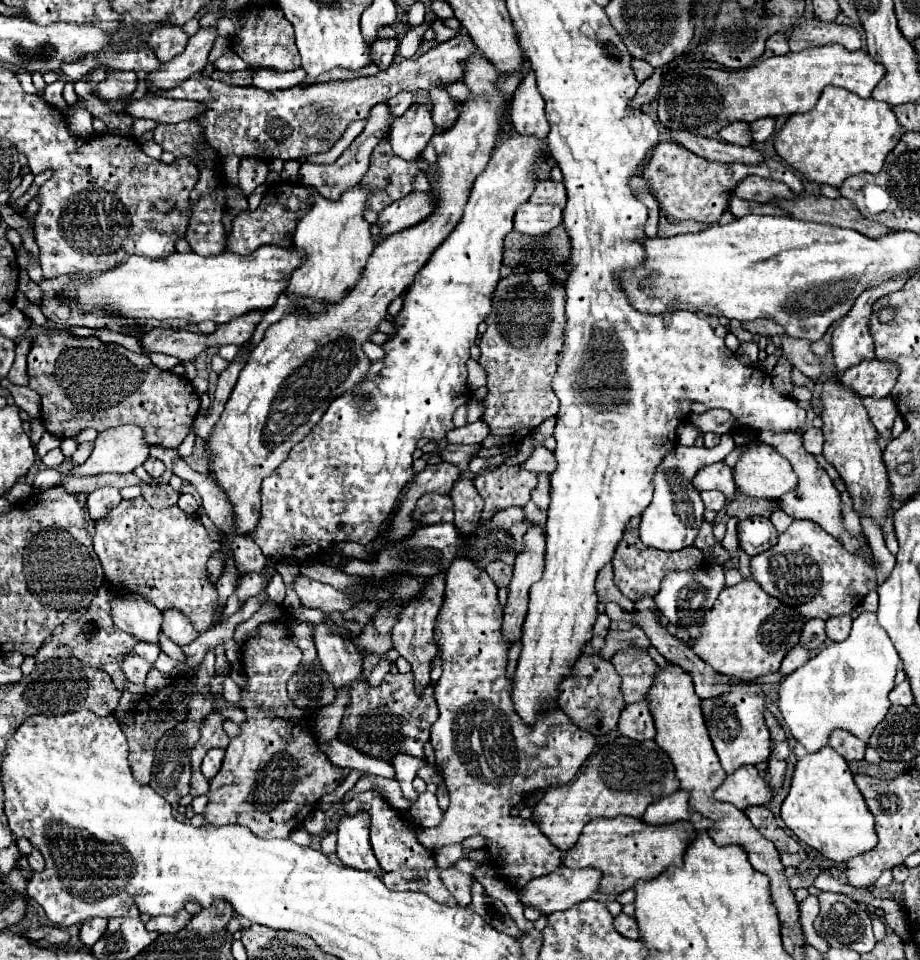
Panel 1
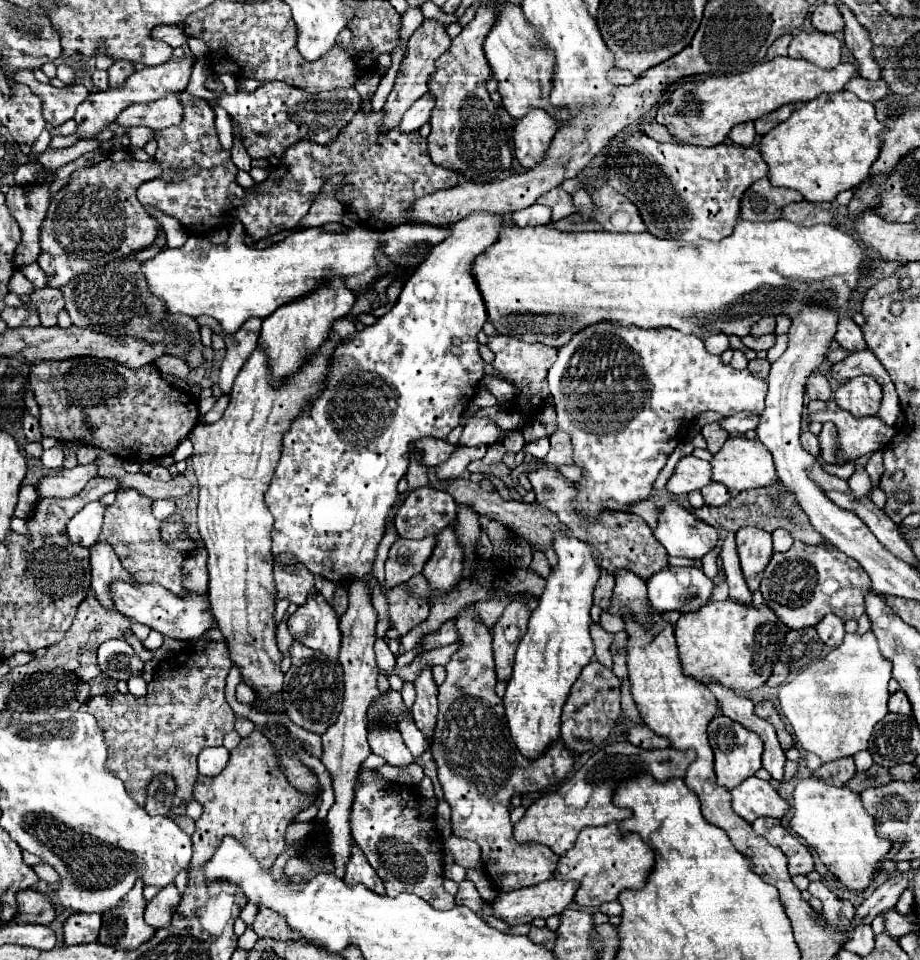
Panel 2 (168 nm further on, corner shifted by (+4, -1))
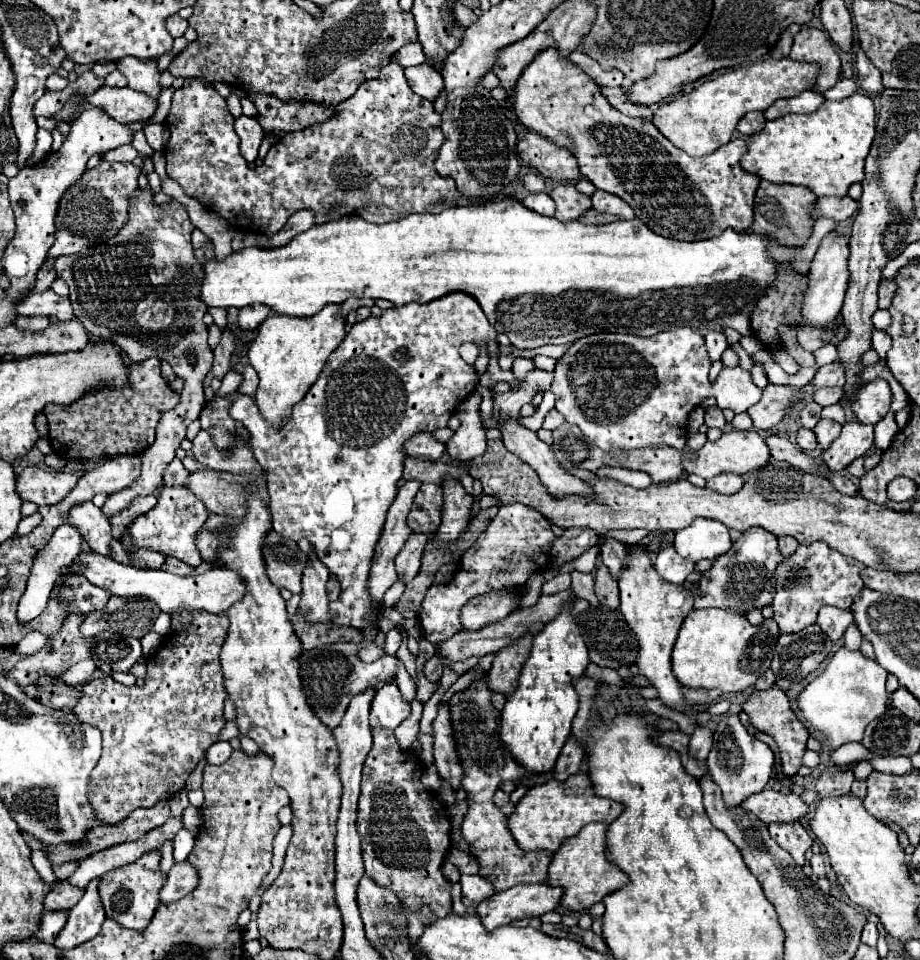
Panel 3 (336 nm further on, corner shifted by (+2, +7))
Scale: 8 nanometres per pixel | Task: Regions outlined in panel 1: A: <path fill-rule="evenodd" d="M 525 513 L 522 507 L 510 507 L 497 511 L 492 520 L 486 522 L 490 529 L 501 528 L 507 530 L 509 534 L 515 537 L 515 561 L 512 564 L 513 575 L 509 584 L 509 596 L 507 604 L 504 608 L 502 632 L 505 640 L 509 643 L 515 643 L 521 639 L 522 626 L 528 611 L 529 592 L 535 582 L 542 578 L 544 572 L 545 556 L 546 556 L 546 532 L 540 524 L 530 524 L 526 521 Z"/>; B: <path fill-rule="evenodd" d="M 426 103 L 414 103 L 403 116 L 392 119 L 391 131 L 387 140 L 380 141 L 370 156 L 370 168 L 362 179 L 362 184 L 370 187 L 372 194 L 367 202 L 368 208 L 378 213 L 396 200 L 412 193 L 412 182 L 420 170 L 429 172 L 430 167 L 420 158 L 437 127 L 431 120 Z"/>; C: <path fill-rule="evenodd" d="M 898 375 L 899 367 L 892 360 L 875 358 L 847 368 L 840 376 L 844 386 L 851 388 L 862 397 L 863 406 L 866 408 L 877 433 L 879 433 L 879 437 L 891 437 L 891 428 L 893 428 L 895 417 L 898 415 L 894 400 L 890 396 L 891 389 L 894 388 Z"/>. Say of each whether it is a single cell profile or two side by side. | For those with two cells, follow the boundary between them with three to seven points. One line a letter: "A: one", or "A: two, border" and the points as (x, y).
A: two, border (531, 524), (522, 536), (522, 547), (516, 553)
B: two, border (387, 139), (392, 151), (398, 157), (406, 160), (420, 158)
C: two, border (889, 396), (875, 398), (867, 395), (862, 397)

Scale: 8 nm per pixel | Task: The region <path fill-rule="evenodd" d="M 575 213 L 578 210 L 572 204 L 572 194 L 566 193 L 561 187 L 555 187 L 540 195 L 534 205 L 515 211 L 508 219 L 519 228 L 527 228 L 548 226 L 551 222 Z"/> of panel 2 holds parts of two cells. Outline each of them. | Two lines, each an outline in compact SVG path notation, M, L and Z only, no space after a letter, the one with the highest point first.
M555 187L548 193L543 193L537 198L537 203L551 207L551 221L560 221L564 217L578 213L574 204L572 204L572 194L566 193L561 187Z
M535 203L530 207L525 207L515 211L508 217L512 224L519 228L548 226L551 223L552 209L551 207Z

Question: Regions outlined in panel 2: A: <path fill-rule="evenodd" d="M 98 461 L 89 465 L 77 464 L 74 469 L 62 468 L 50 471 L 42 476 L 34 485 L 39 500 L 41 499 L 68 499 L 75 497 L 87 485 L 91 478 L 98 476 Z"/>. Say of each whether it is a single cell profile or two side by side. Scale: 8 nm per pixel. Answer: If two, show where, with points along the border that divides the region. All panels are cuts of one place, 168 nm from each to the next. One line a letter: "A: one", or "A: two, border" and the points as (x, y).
A: one

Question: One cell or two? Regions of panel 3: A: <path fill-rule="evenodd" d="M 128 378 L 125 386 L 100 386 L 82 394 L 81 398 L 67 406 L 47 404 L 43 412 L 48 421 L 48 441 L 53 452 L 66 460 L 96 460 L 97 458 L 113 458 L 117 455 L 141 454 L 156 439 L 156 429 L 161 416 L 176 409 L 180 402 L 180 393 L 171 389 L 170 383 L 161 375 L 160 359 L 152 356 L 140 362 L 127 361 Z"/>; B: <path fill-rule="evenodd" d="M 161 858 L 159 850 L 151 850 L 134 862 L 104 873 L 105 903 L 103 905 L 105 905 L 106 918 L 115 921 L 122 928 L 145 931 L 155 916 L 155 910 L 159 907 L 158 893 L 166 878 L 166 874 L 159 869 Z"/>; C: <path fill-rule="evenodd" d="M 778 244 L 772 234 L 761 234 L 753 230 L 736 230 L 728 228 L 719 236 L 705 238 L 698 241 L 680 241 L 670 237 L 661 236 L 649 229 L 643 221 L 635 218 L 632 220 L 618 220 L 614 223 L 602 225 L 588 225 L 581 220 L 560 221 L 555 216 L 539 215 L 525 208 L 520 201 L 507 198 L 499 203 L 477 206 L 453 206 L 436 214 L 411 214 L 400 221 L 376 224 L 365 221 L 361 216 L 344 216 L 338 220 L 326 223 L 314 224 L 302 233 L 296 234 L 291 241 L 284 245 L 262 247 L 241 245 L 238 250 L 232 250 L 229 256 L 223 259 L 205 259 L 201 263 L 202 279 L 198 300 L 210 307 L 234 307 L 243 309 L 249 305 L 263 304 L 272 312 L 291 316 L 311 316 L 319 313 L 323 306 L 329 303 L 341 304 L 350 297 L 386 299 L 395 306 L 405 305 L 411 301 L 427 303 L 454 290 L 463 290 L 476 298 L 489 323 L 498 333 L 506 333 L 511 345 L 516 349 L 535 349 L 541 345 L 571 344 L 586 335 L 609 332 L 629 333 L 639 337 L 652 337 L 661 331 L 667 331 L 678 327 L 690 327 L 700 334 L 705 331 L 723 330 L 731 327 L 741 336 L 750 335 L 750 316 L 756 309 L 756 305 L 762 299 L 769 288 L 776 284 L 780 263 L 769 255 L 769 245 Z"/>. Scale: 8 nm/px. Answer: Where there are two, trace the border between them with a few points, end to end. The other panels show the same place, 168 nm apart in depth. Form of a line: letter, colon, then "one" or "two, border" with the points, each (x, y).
A: one
B: one
C: one

